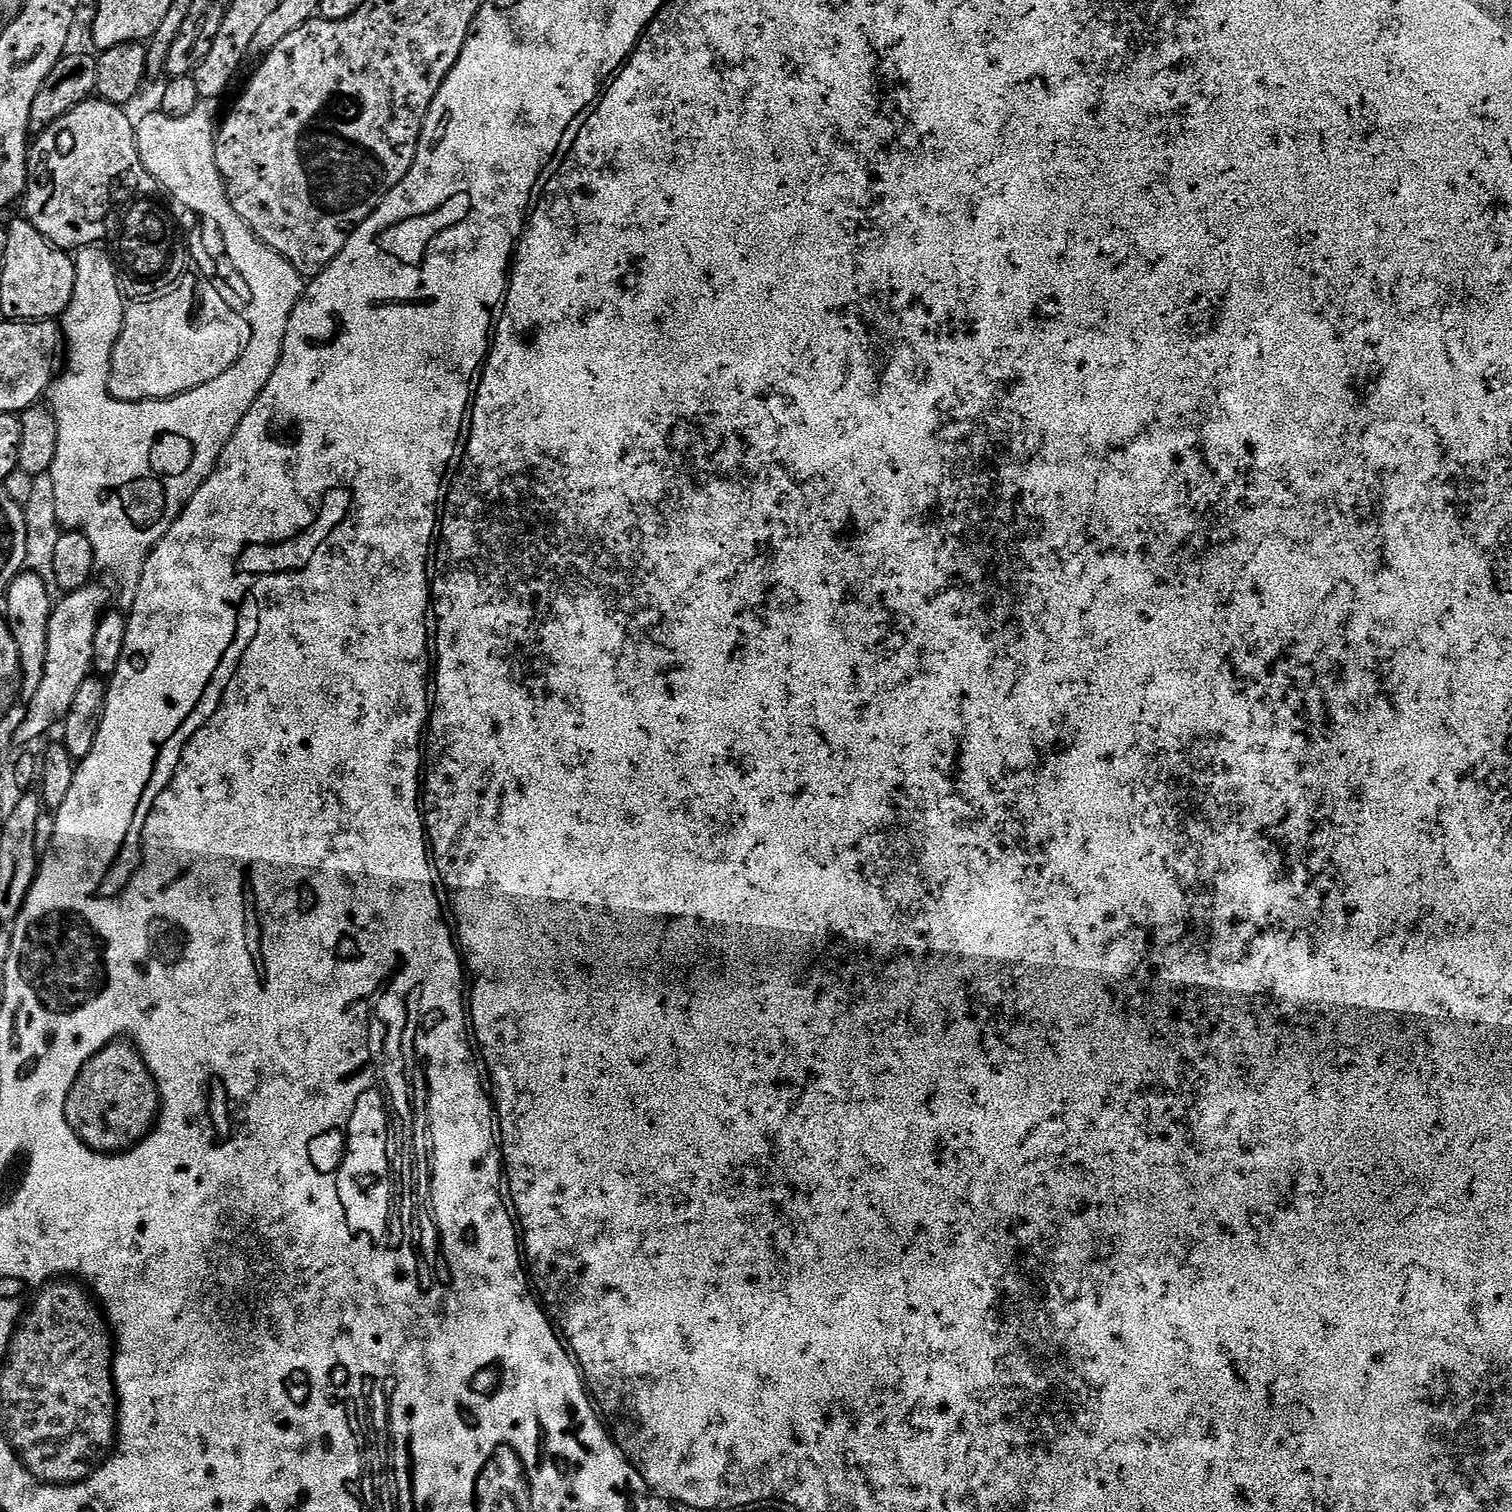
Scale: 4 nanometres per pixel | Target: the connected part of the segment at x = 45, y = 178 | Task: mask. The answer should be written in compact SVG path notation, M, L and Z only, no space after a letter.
M89 98L62 114L58 122L48 125L31 141L28 150L28 186L22 200L23 215L56 248L79 250L107 241L106 222L111 212L158 187L156 179L140 161L133 117L128 117L124 112L127 111L119 104Z

